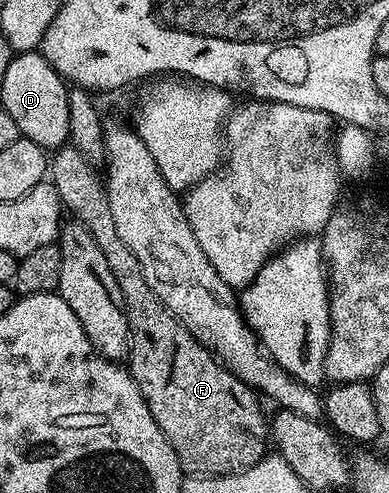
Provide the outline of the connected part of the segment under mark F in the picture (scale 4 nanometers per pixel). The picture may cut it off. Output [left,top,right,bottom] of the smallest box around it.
[49,145,269,477]

